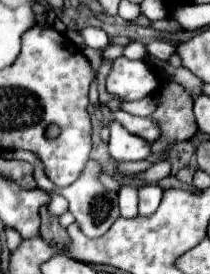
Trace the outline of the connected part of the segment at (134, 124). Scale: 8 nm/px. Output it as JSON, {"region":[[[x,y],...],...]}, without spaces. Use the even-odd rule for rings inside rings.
{"region":[[[118,110],[118,112],[112,114],[112,120],[118,120],[122,126],[126,126],[126,130],[146,138],[148,142],[156,142],[158,136],[160,136],[160,126],[150,116],[138,118],[138,116],[132,116],[132,114],[124,112],[124,110]]]}

